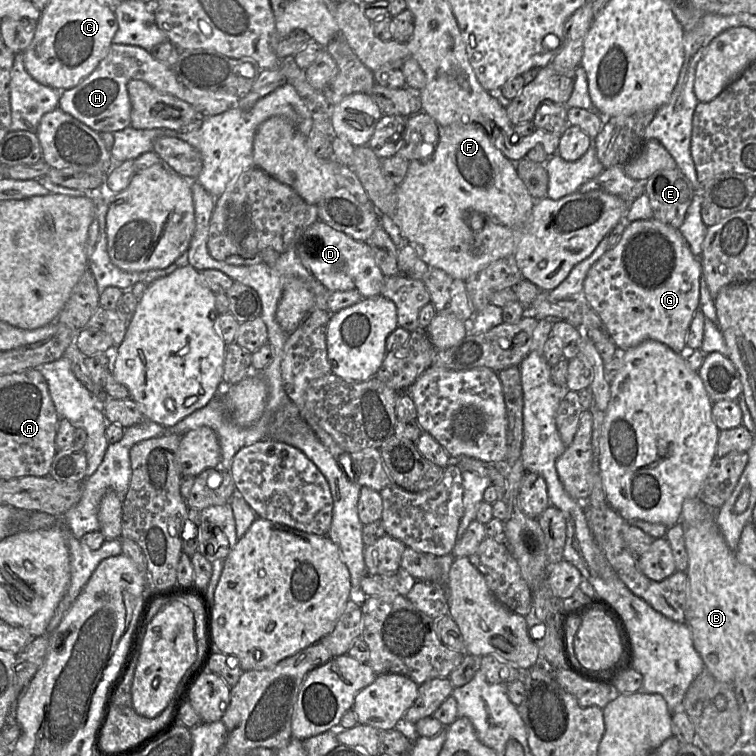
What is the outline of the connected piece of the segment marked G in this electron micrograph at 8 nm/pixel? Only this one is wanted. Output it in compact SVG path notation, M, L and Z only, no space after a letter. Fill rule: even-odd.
M650 218L626 223L618 243L587 273L582 297L605 324L619 351L652 339L685 354L686 339L700 305L702 265L679 229Z

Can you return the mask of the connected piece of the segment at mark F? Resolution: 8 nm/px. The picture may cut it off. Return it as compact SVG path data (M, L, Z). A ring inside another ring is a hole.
M452 124L439 127L438 143L433 154L409 162L406 177L397 186L396 224L402 237L415 247L417 255L428 266L466 281L492 262L514 256L534 203L535 200L517 173L515 163L494 146L482 127L477 124ZM470 212L484 217L484 225L480 230L470 227Z

